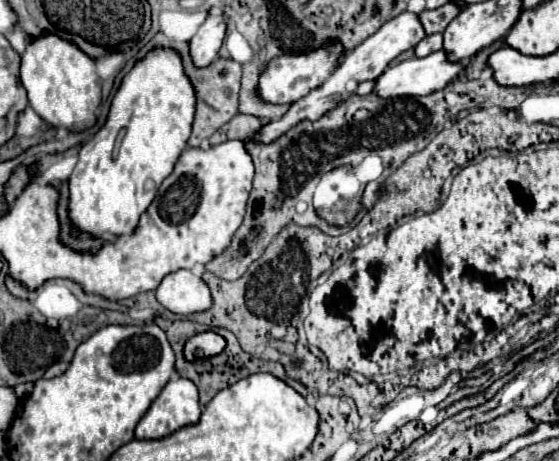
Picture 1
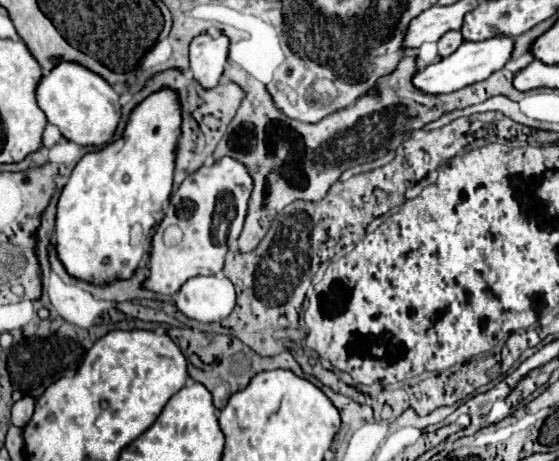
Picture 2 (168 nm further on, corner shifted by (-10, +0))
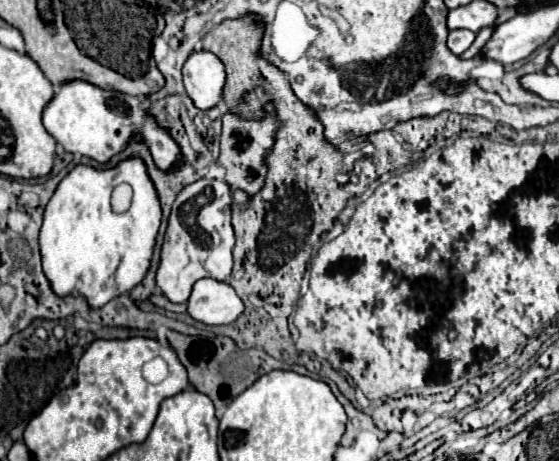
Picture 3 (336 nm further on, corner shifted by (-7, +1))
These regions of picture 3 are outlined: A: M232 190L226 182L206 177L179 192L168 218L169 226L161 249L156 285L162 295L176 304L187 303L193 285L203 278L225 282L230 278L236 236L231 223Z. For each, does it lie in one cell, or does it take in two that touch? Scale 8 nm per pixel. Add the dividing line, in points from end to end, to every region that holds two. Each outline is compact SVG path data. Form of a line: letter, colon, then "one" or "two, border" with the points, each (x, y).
A: one

